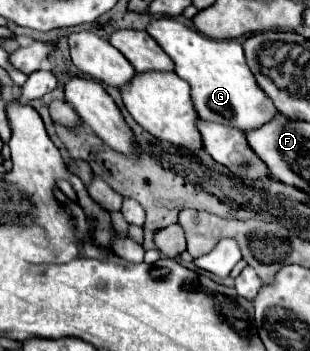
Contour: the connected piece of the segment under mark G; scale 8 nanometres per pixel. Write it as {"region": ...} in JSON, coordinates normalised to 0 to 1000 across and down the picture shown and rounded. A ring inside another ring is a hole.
{"region":[[[539,46],[481,68],[474,91],[552,160],[571,217],[610,234],[623,296],[635,302],[635,325],[648,342],[803,376],[894,330],[881,285],[842,256],[842,245],[829,245],[829,228],[816,222],[816,205],[790,177],[784,131],[765,114],[668,108],[648,91]]]}

